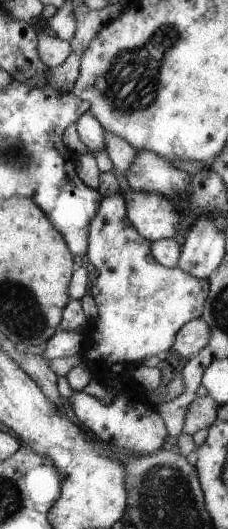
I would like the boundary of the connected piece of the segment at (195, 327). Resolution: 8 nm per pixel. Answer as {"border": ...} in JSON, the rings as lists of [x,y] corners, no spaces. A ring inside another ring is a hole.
{"border":[[[199,317],[189,321],[180,329],[172,347],[181,358],[190,358],[199,354],[209,344],[209,340],[211,340],[209,322],[205,322],[203,318]]]}

